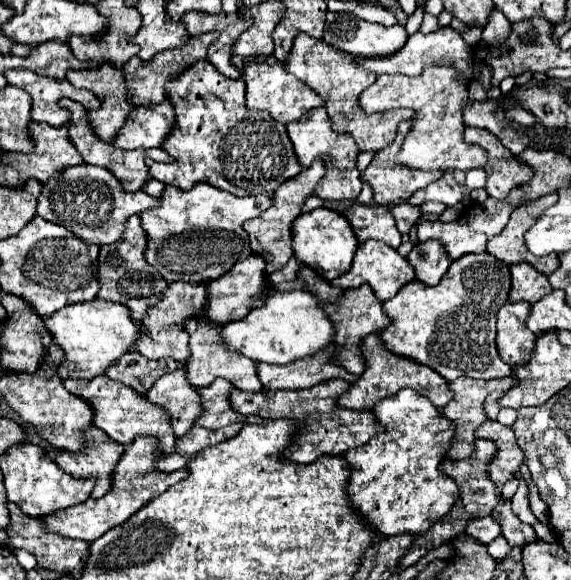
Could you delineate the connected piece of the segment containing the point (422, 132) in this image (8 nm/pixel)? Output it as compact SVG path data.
M427 67L419 77L405 75L381 75L377 81L359 95L359 107L365 113L383 113L391 109L411 109L411 129L395 157L399 165L421 169L421 171L469 171L483 167L487 163L487 153L477 145L467 145L463 141L463 115L461 107L467 103L467 81L457 77L453 67Z

